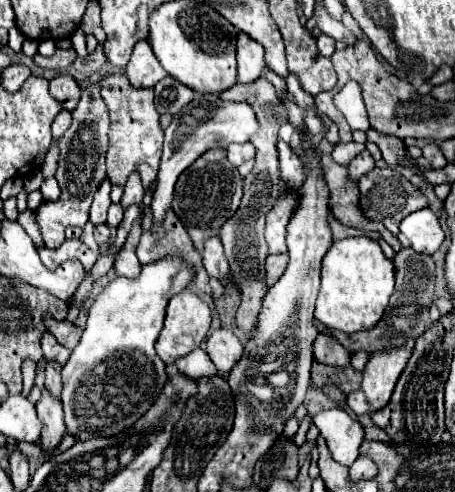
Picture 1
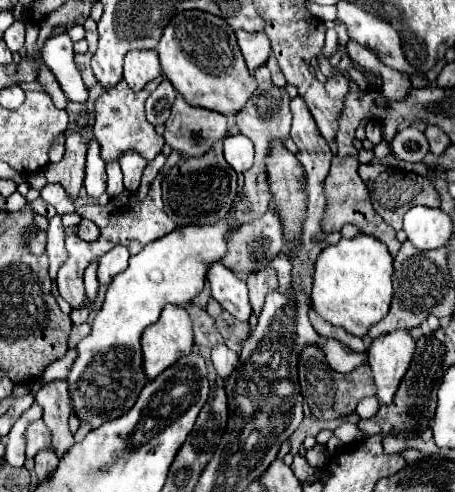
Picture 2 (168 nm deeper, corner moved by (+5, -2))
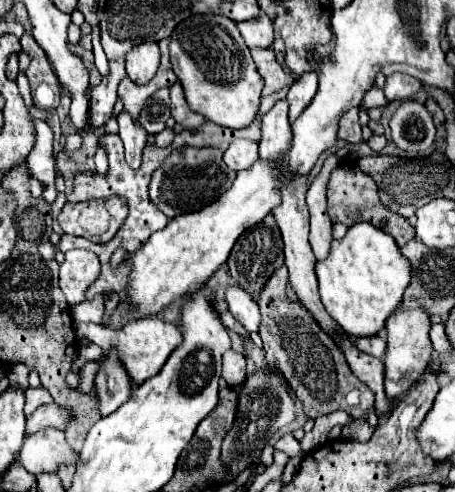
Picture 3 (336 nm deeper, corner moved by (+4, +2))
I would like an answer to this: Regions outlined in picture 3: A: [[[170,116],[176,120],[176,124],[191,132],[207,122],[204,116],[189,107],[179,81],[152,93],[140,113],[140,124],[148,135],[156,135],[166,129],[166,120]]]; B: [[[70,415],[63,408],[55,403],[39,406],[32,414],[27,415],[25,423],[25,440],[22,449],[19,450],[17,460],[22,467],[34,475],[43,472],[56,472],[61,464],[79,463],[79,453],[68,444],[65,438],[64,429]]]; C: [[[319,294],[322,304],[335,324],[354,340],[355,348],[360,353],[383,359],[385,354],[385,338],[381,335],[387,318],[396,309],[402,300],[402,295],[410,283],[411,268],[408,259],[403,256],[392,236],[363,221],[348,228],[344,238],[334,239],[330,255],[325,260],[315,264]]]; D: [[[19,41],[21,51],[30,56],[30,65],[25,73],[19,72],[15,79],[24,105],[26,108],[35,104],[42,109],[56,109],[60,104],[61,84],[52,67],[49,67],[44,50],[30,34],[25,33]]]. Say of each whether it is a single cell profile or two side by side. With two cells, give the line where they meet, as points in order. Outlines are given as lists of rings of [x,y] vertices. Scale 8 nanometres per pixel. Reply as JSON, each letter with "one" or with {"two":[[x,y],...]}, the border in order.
{"A":{"two":[[170,86],[169,109],[171,115]]},"B":{"two":[[62,430],[54,426],[47,426],[38,429],[34,433],[25,435]]},"C":{"two":[[380,333],[359,336],[353,339]]},"D":{"two":[[25,73],[30,88],[34,103]]}}

